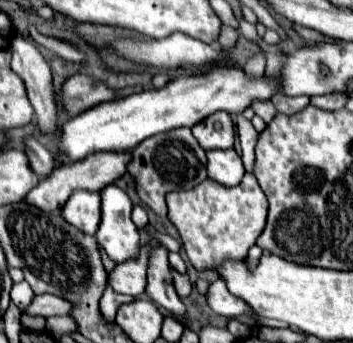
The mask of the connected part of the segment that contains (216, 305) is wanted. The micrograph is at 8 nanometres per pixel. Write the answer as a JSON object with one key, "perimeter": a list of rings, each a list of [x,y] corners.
{"perimeter":[[[217,278],[209,290],[207,290],[207,304],[213,308],[213,312],[223,314],[223,316],[249,316],[249,318],[257,318],[259,324],[265,326],[285,326],[283,322],[275,322],[275,320],[267,320],[267,318],[259,318],[241,298],[233,298],[233,294],[227,290],[227,284]]]}

